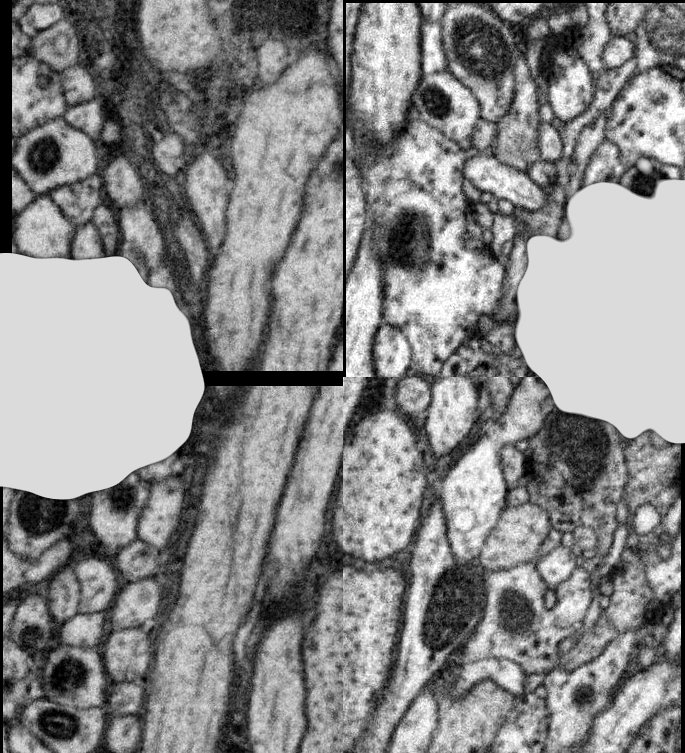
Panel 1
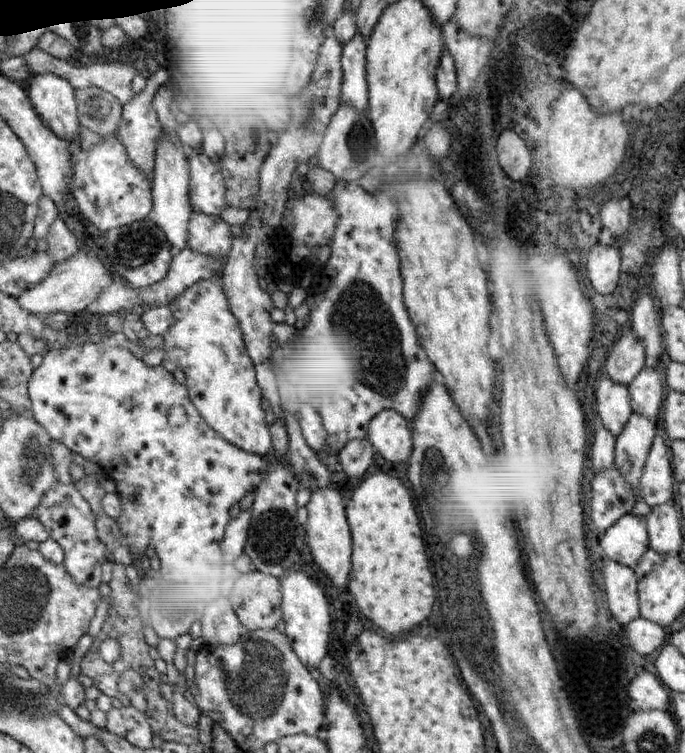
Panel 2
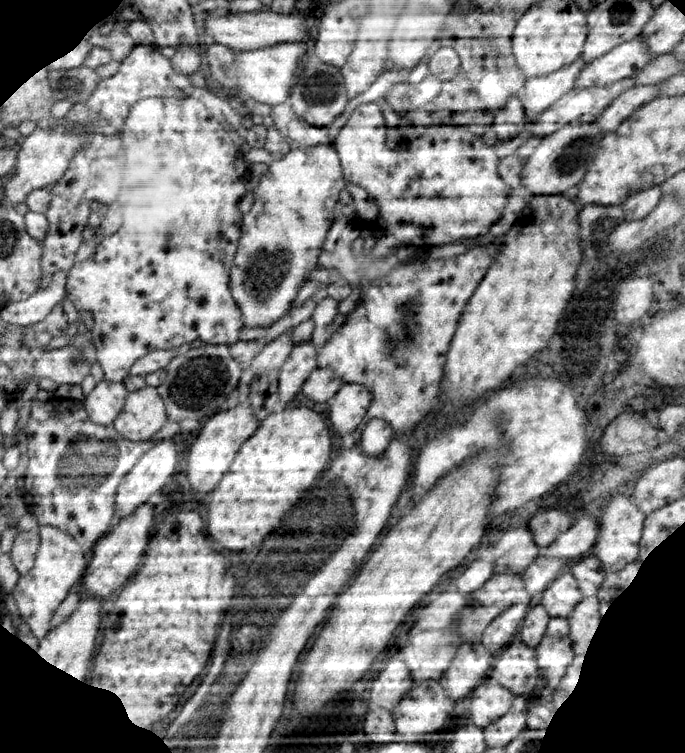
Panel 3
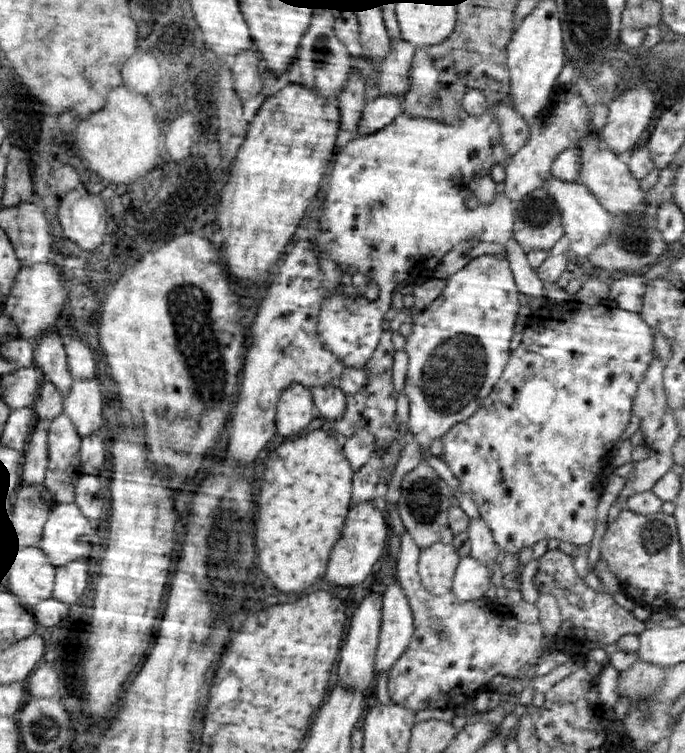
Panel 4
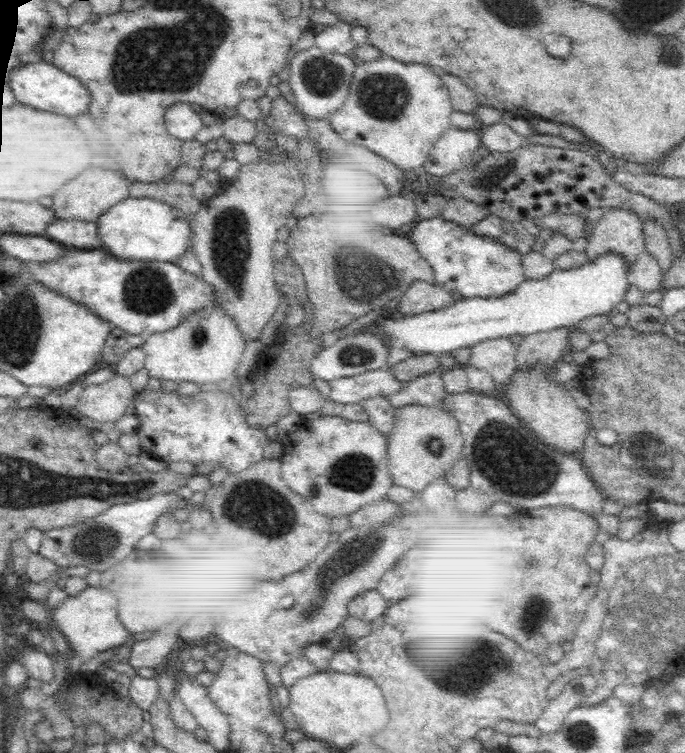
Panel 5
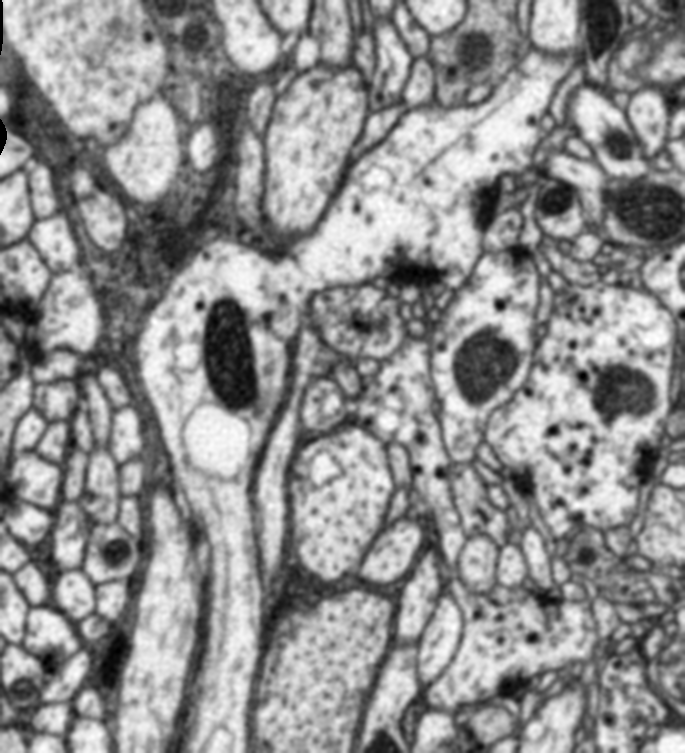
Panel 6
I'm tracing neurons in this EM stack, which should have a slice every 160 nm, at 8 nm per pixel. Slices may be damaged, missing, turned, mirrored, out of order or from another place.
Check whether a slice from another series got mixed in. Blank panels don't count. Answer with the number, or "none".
5

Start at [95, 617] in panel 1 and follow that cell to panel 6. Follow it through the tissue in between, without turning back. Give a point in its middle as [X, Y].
[55, 719]

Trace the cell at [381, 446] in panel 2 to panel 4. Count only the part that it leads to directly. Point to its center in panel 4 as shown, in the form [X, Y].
[295, 409]

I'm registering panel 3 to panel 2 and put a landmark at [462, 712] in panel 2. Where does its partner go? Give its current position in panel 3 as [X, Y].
[194, 636]

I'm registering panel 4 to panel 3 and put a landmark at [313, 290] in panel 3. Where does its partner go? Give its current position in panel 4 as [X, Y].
[415, 354]

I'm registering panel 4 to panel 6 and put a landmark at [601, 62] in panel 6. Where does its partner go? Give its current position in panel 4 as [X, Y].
[580, 80]

